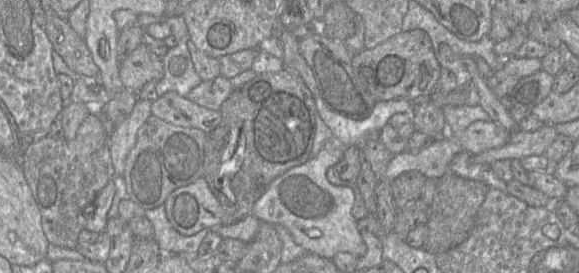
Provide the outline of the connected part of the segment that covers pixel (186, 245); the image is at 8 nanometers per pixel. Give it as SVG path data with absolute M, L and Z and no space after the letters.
M164 205L148 209L145 217L154 227L153 238L164 254L196 253L204 237L212 228L206 228L191 236L179 233L169 222Z

